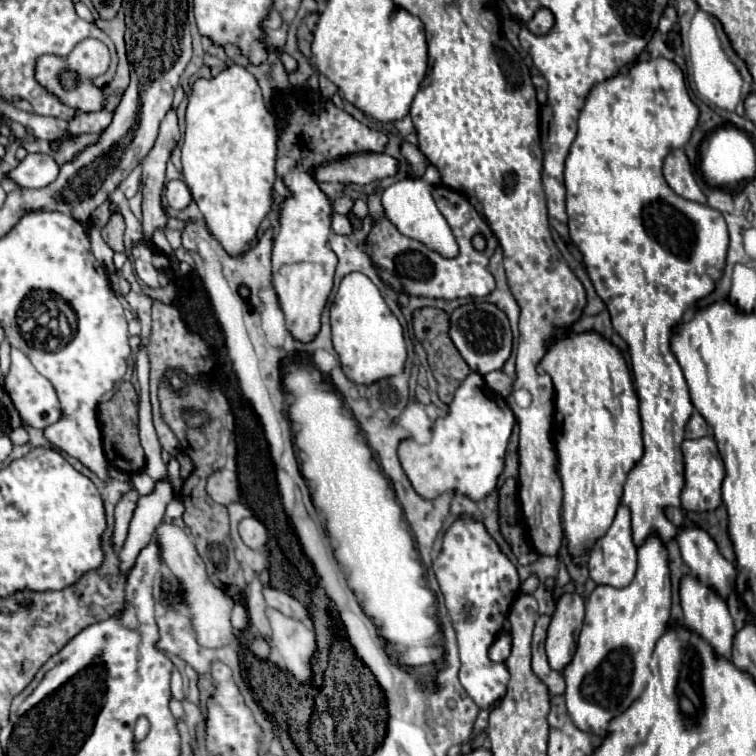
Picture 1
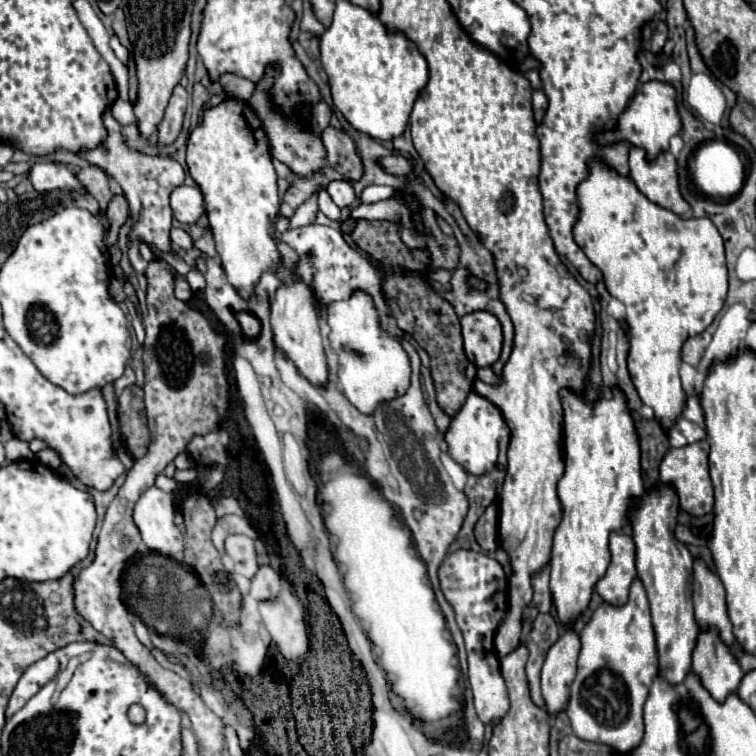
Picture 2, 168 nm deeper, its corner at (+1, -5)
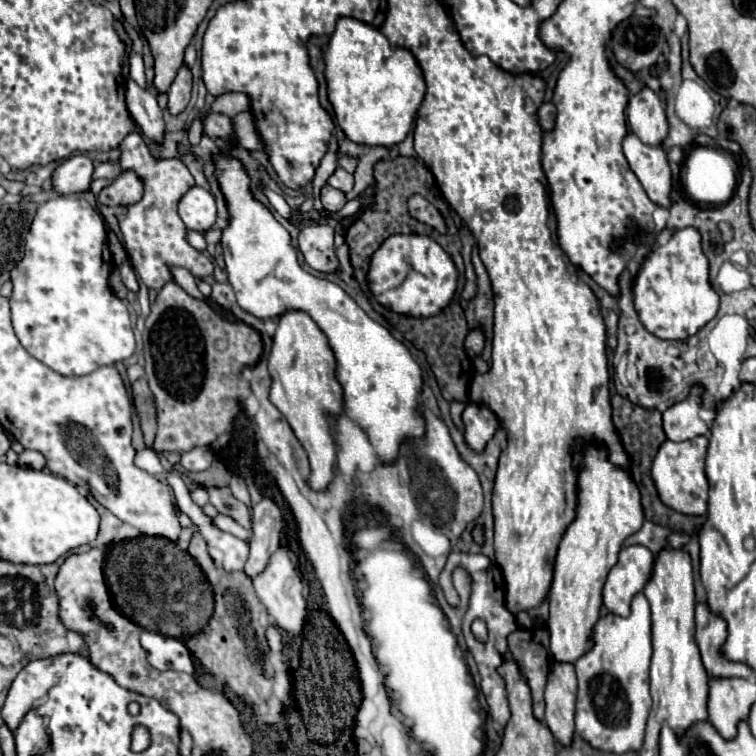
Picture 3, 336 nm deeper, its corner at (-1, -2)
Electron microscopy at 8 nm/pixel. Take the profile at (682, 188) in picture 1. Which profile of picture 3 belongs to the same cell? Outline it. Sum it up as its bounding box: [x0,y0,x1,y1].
[622,134,672,208]

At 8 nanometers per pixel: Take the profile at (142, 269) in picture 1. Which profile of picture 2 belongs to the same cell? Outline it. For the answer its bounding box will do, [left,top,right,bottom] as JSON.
[80,108,186,273]

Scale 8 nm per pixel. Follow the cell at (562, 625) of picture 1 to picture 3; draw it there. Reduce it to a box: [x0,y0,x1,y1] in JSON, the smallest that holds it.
[546,662,576,744]

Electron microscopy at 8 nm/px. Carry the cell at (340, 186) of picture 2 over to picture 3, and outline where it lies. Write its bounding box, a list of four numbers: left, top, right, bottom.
[328,168,354,192]

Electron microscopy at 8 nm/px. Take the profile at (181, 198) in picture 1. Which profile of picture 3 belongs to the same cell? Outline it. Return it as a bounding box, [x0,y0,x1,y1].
[178,186,216,232]

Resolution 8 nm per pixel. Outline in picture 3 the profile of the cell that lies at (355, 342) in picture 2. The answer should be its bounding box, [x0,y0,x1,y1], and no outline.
[212,154,424,462]

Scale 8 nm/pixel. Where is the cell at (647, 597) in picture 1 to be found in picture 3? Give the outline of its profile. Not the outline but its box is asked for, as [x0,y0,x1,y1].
[574,592,652,752]

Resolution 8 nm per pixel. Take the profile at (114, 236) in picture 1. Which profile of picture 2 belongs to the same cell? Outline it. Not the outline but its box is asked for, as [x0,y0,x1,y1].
[104,195,128,246]

